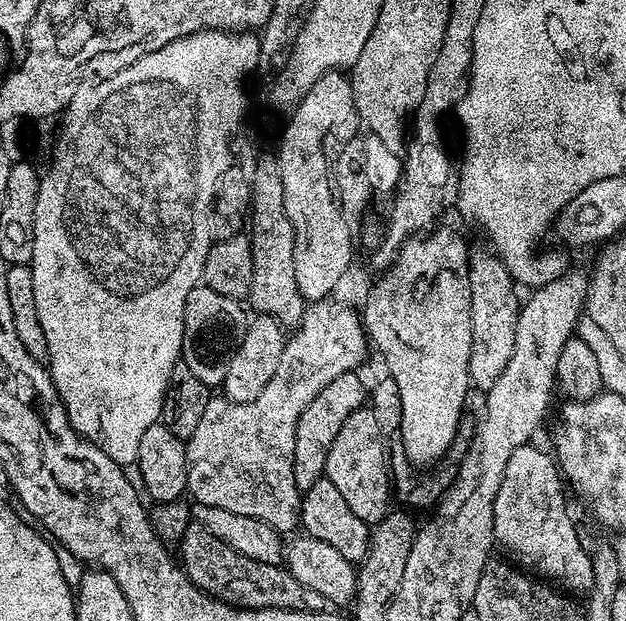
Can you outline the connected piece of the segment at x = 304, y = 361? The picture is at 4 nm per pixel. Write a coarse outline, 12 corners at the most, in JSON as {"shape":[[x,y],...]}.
{"shape":[[311,302],[250,403],[217,395],[186,441],[197,505],[300,525],[298,419],[370,342]]}

